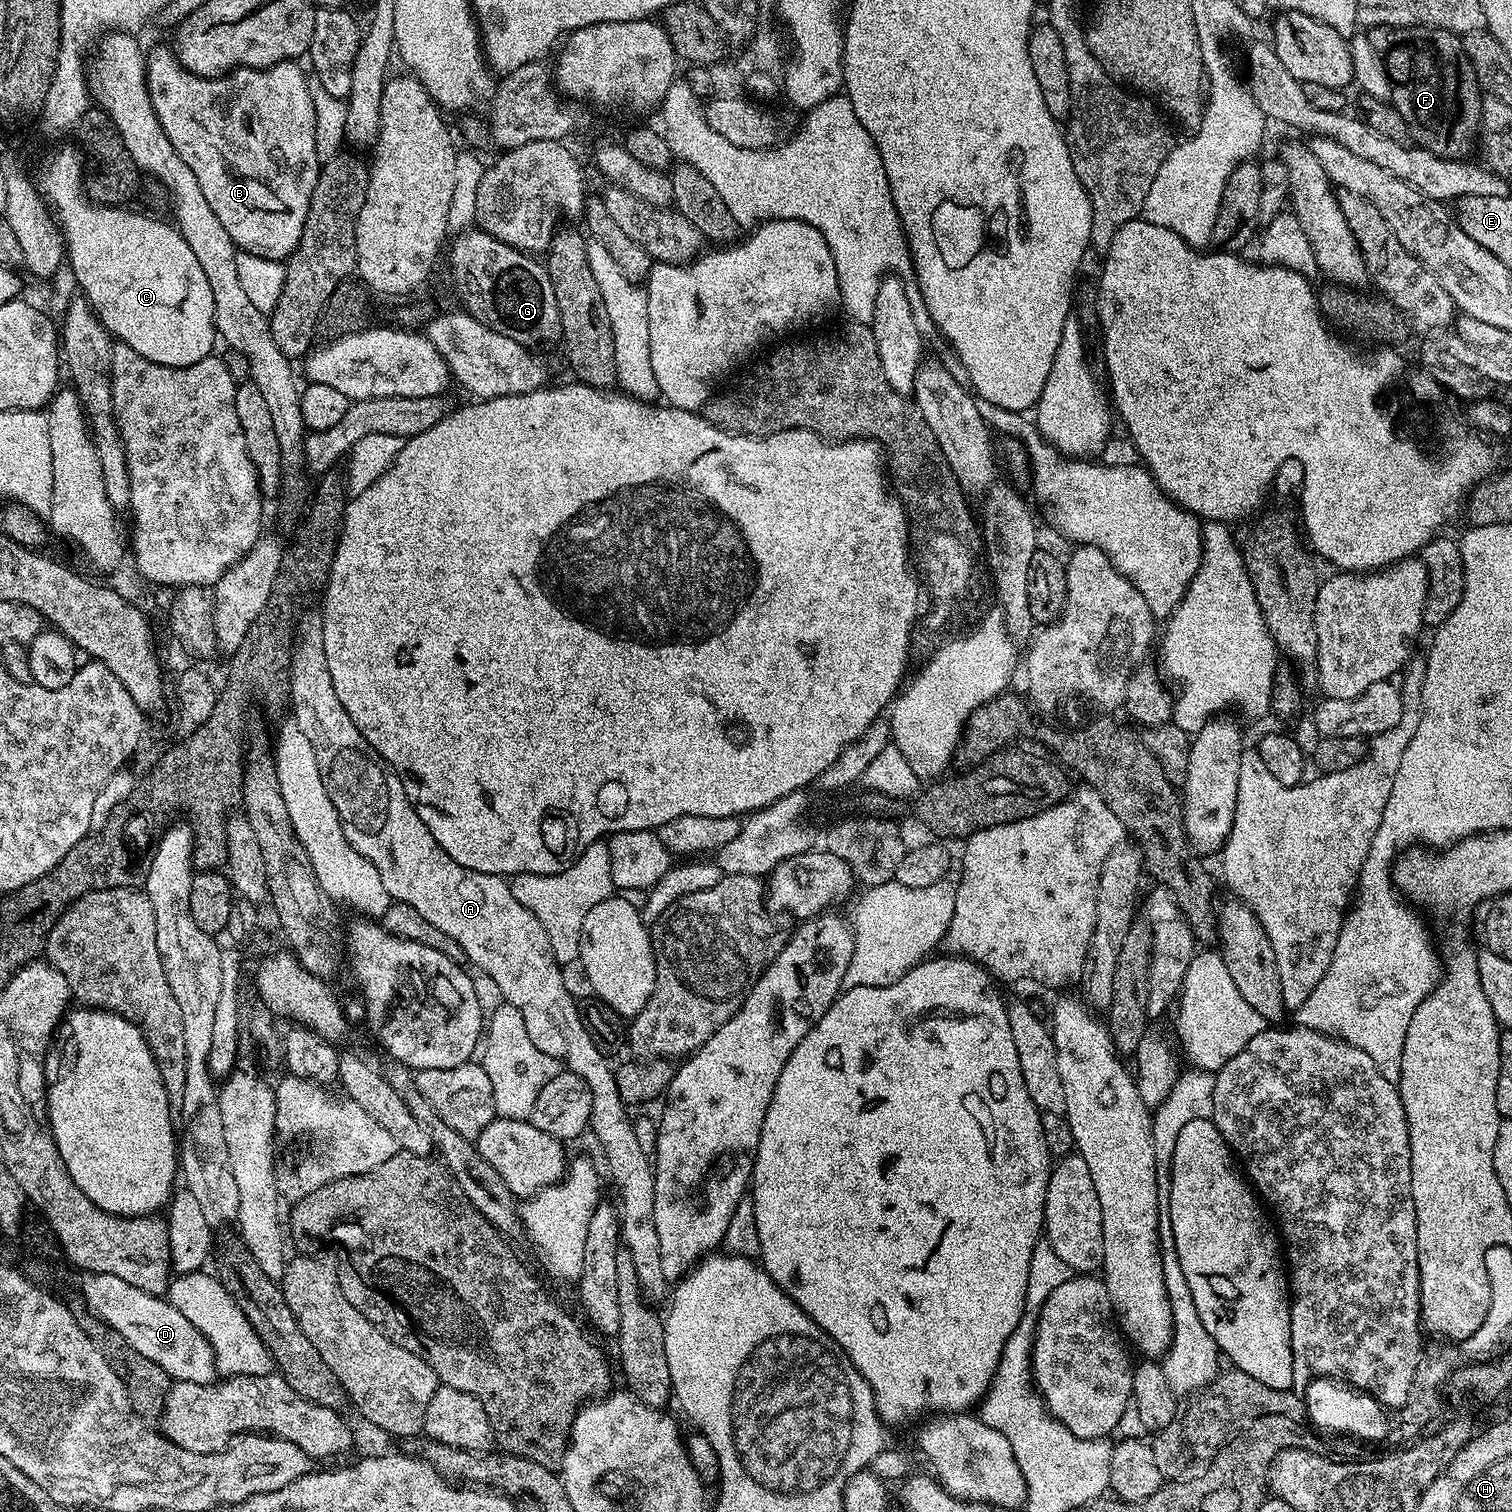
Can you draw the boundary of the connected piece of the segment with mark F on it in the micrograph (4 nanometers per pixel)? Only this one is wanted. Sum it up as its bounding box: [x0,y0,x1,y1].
[1366,26,1484,158]

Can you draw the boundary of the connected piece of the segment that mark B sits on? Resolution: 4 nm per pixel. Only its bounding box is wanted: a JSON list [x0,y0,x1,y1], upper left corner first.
[146,47,322,262]

